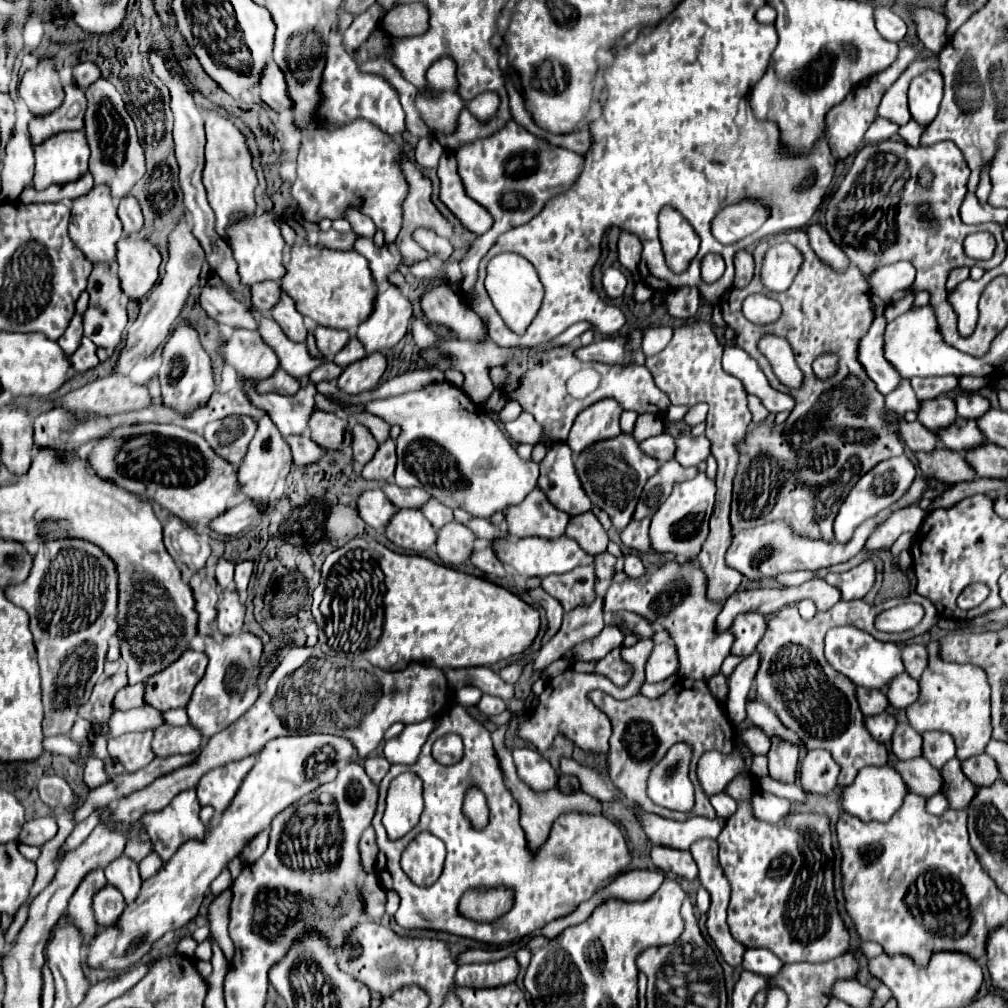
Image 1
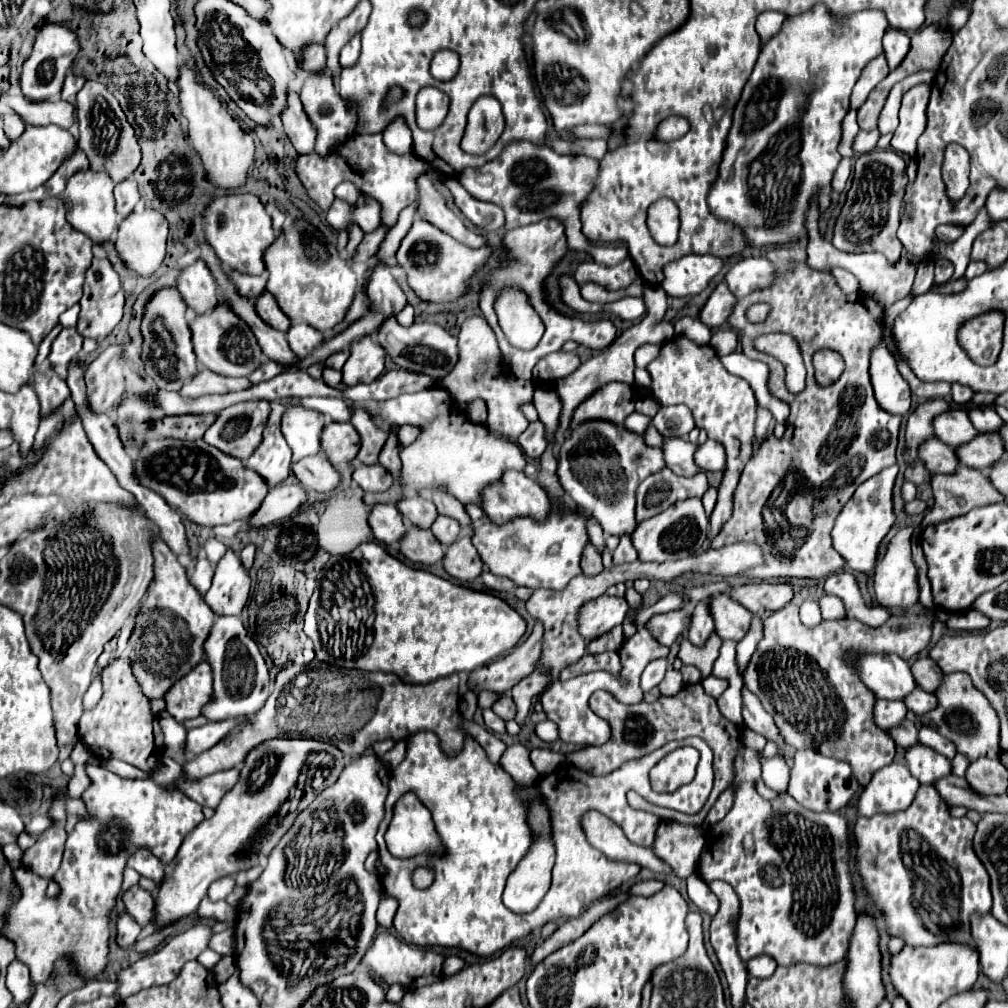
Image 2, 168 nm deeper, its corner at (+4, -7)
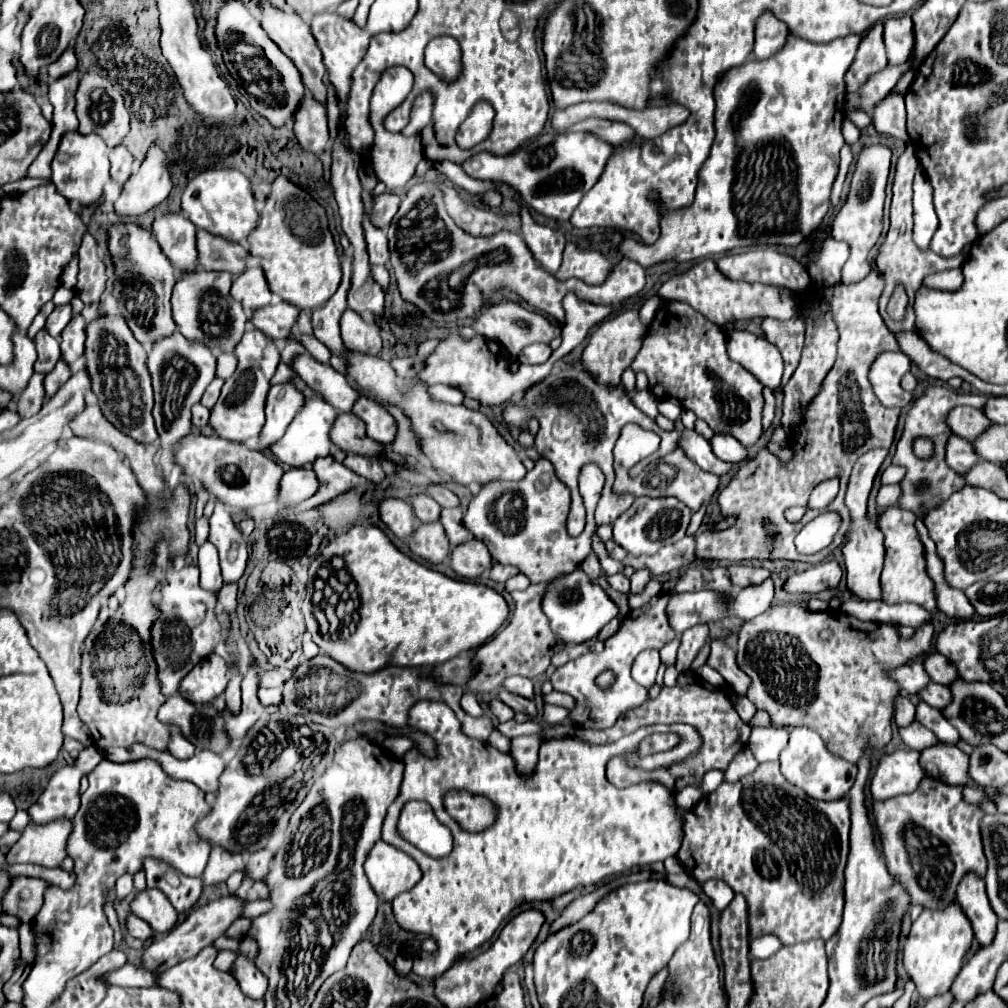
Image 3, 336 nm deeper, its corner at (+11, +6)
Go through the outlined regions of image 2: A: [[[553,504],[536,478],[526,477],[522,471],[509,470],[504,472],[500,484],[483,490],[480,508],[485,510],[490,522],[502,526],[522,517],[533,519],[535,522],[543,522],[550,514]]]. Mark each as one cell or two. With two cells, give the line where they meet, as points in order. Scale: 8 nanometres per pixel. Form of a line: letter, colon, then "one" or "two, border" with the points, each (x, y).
A: one

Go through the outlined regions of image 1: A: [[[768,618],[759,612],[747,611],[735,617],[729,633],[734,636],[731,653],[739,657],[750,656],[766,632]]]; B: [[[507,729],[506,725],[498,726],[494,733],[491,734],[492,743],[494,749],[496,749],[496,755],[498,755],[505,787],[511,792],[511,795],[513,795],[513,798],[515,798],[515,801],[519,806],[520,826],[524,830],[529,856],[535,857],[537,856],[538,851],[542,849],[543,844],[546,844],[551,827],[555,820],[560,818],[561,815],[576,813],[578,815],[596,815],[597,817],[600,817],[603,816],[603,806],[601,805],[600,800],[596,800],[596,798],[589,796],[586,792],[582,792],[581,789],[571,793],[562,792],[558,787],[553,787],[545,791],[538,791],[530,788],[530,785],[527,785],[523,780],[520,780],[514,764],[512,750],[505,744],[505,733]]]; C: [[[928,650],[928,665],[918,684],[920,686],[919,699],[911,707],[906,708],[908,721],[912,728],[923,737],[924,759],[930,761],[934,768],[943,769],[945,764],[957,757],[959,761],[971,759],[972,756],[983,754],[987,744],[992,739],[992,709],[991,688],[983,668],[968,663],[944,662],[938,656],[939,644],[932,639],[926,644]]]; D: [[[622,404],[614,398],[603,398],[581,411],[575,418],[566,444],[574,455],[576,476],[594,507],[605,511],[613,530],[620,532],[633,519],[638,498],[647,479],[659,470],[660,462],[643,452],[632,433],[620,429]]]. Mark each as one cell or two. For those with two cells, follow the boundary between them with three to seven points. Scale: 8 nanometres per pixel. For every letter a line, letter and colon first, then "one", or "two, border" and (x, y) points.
A: one
B: one
C: two, border (922, 735), (930, 729), (946, 731), (955, 744), (956, 756)
D: two, border (621, 431), (617, 435), (595, 440), (575, 454)

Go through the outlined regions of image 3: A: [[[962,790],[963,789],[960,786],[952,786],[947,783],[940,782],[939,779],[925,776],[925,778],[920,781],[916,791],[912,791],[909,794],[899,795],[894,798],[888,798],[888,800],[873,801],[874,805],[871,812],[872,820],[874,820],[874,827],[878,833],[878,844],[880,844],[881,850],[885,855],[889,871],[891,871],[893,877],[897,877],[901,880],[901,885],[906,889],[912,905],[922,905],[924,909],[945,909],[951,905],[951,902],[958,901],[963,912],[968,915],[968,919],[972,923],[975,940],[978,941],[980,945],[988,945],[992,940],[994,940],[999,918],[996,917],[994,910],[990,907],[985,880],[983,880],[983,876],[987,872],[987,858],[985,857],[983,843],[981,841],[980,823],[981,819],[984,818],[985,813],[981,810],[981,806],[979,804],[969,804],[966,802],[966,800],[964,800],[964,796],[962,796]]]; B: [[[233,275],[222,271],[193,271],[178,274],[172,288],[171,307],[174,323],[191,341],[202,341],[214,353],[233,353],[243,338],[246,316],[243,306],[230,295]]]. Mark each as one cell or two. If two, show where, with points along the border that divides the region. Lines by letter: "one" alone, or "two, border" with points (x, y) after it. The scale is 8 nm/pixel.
A: two, border (982, 877), (974, 872), (969, 872), (958, 883), (955, 890), (955, 900)
B: one

